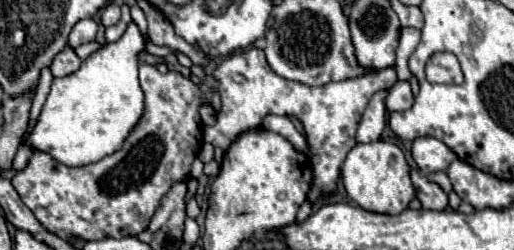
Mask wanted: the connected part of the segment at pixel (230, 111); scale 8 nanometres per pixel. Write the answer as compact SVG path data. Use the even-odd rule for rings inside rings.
M254 46L238 50L226 56L214 70L214 80L218 82L218 94L222 108L212 126L204 128L204 142L226 150L232 140L244 132L258 128L266 114L296 116L306 132L308 156L314 168L314 182L308 200L314 204L318 198L328 198L336 192L336 182L340 176L340 166L354 146L354 130L364 114L364 108L374 92L393 86L397 81L394 67L388 67L376 74L365 74L344 82L330 82L326 86L306 86L302 82L286 80L274 74L266 62L263 50Z

